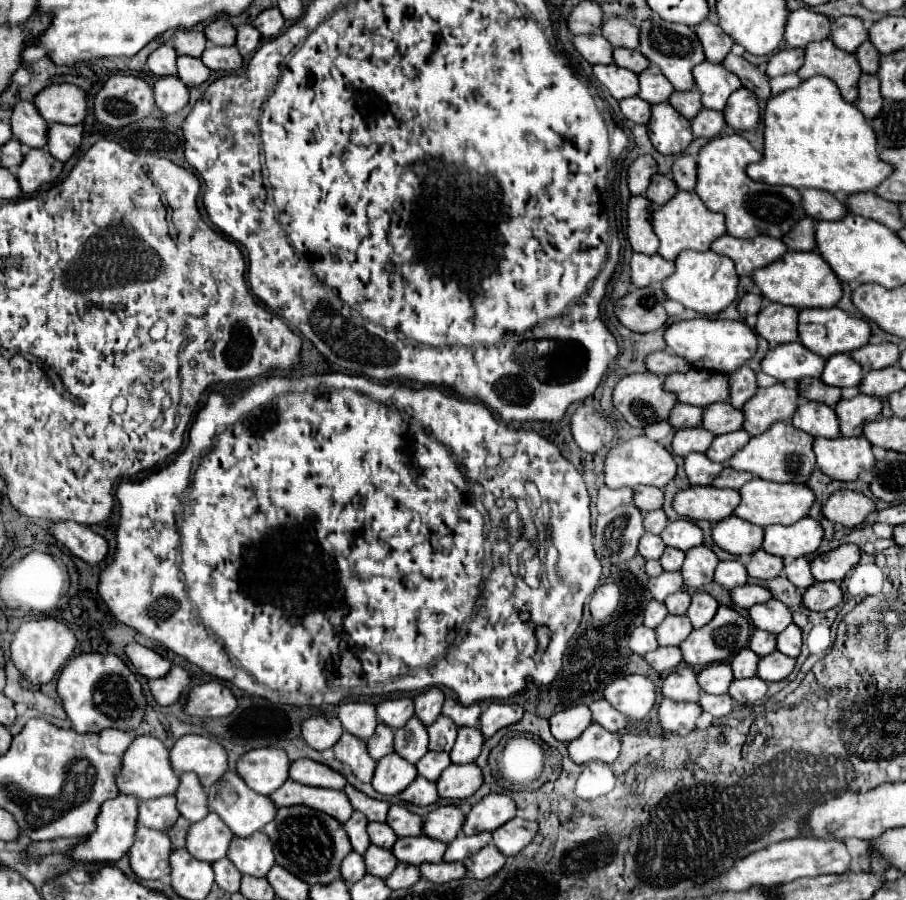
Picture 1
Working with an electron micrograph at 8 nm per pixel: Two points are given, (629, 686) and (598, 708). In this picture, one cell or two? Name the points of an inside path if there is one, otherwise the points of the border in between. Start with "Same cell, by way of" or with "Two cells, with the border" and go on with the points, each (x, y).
Two cells, with the border (602, 697), (606, 698), (617, 710), (620, 710), (621, 712), (623, 712), (623, 714), (626, 714), (629, 722)

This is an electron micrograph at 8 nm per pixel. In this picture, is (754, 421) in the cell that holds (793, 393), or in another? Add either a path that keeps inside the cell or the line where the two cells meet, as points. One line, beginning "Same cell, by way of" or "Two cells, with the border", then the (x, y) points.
Same cell, by way of (760, 418)

